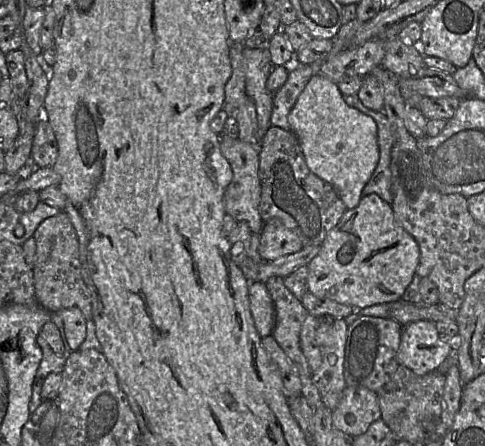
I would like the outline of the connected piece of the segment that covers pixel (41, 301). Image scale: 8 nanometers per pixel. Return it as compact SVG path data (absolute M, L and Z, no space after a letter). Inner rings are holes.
M64 211L46 218L34 235L36 256L33 266L37 304L50 313L68 308L79 308L86 321L92 320L92 298L82 278L79 242L75 229Z

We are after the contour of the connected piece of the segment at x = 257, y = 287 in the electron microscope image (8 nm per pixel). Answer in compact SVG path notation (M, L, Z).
M251 282L249 300L250 311L259 335L261 338L272 335L275 327L275 306L266 284Z

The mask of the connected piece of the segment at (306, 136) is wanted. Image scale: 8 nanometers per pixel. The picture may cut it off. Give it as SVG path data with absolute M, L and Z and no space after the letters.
M318 72L309 79L300 93L288 115L288 123L290 130L297 136L309 169L335 189L347 209L356 208L363 197L362 191L374 173L380 158L375 121L346 104L337 84Z

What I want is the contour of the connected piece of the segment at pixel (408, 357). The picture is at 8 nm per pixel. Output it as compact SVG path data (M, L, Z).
M419 320L403 326L398 350L398 362L417 375L437 370L453 354L442 342L436 324Z

